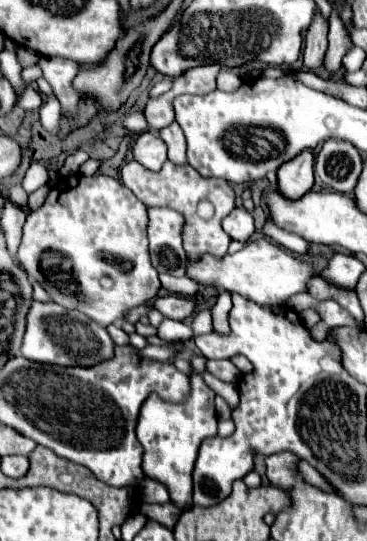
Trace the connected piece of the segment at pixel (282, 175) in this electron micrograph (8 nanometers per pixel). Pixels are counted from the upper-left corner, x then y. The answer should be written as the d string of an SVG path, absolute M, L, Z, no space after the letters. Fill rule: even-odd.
M303 150L293 162L285 162L277 172L279 192L287 198L297 200L301 194L307 194L313 186L313 166L315 166L315 150Z

